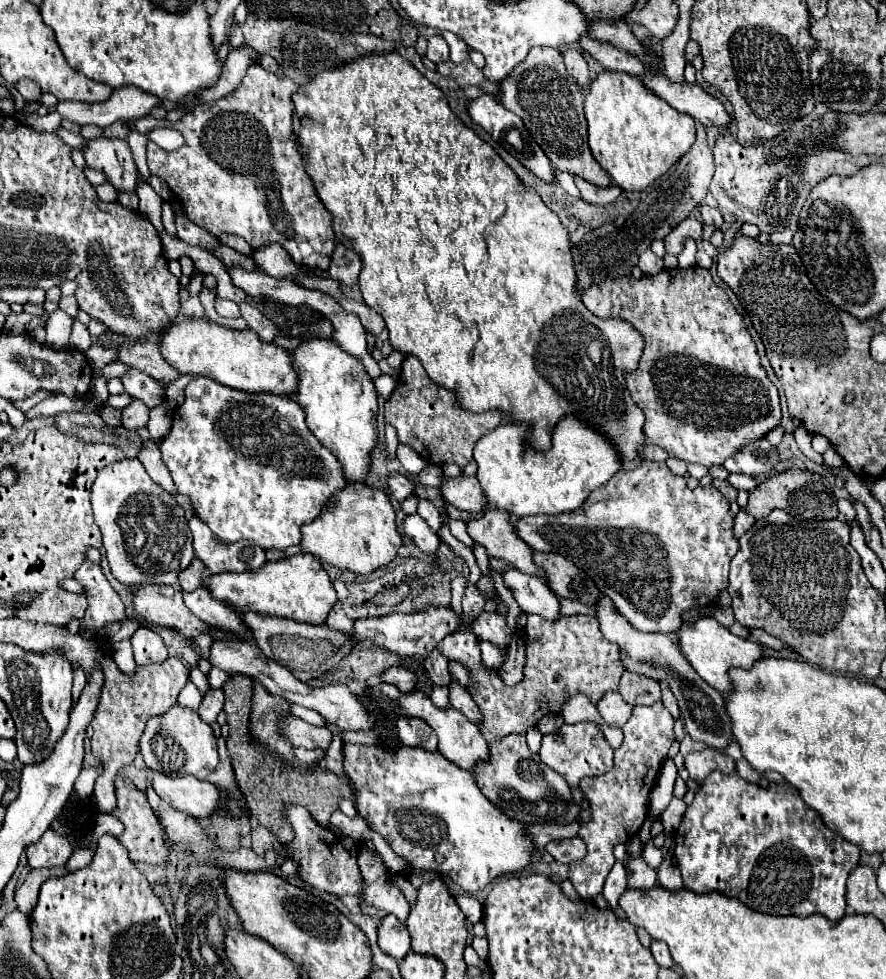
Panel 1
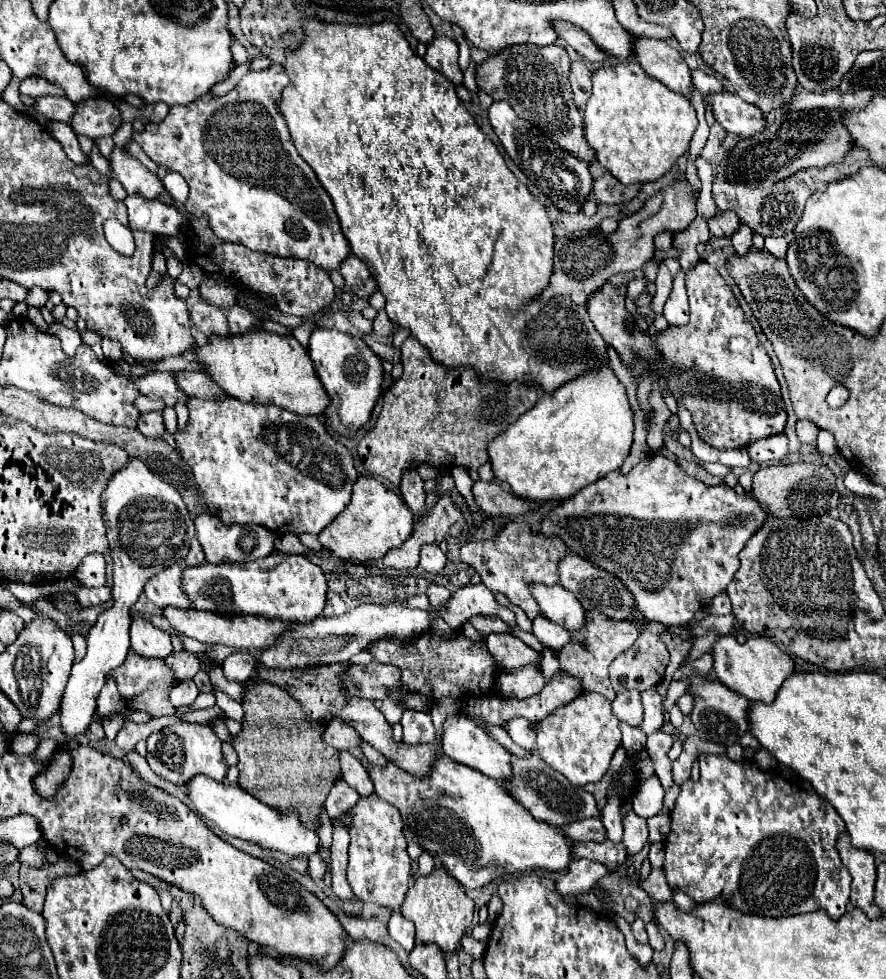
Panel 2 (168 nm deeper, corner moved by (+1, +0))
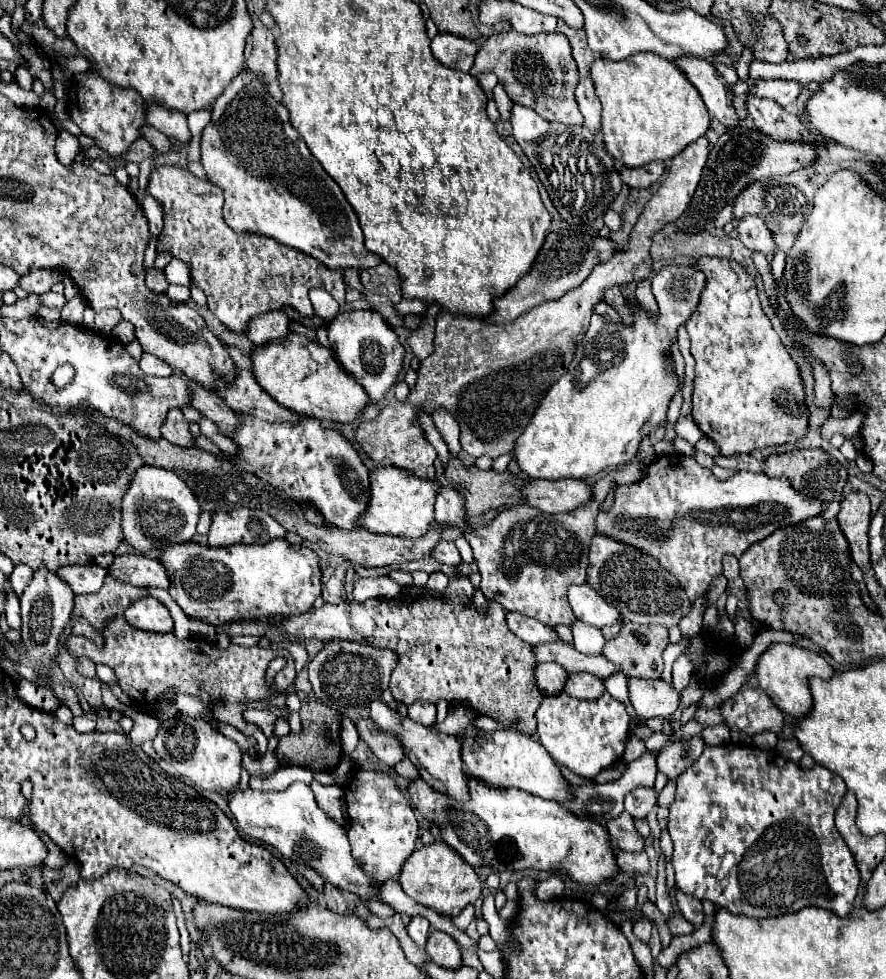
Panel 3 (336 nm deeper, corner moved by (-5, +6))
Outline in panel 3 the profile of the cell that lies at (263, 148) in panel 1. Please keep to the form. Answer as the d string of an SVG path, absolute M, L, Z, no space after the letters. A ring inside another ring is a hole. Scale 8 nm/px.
M254 77L252 83L232 99L218 121L210 121L204 127L200 149L200 161L206 171L206 179L224 191L224 219L232 231L258 233L276 239L286 247L318 259L328 269L366 269L382 261L364 247L362 229L352 205L346 201L338 183L326 177L326 171L308 151L302 135L292 127L288 109L268 93L266 83L260 77Z

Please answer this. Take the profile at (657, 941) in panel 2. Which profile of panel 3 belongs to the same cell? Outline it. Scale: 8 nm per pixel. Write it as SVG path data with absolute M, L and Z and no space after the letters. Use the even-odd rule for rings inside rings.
M676 915L672 919L668 919L668 929L672 935L688 935L694 931L694 927L682 917L682 915Z

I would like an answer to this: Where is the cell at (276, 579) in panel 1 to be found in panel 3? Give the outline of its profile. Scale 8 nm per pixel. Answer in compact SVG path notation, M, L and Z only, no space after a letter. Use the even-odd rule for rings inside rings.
M274 539L266 545L232 545L232 547L222 547L222 549L210 549L210 547L202 547L198 543L190 543L190 545L172 545L170 549L164 549L160 555L160 563L166 565L166 571L170 573L170 595L172 599L182 607L182 611L192 617L192 619L200 619L206 621L210 625L222 625L228 621L252 621L252 619L268 619L268 617L278 617L278 615L300 615L312 609L314 601L320 597L322 593L322 571L320 571L320 563L318 563L318 555L304 547L304 545L290 545L286 539Z

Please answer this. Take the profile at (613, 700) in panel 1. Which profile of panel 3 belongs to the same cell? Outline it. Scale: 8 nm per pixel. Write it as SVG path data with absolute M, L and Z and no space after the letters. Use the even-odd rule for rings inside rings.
M628 679L628 693L630 703L638 717L652 719L652 717L668 717L672 715L680 705L678 691L664 683L664 681L652 681L652 679Z

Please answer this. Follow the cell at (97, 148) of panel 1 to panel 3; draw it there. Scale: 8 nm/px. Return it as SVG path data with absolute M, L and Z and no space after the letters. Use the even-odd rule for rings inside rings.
M164 165L150 173L148 193L166 209L158 251L170 251L190 265L194 285L208 297L208 309L230 331L244 333L250 317L284 305L292 305L306 317L314 315L308 299L312 287L322 287L338 303L346 303L342 271L332 271L314 257L278 245L274 239L242 237L240 233L234 233L222 219L222 191L216 189L216 185L210 185L210 181L194 177L188 169Z

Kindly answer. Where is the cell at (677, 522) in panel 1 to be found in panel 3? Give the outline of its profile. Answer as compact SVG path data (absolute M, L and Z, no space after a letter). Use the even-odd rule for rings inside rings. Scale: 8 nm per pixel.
M674 453L674 455L658 457L652 465L648 465L640 481L632 485L620 485L614 491L614 503L610 511L600 509L594 525L598 535L606 535L614 541L630 545L654 557L664 571L672 573L678 579L690 603L694 603L698 597L706 593L712 581L722 575L724 555L734 555L736 559L740 559L740 555L752 543L762 541L764 537L780 529L782 519L784 519L784 525L794 525L806 517L820 515L822 511L824 511L824 505L820 501L802 497L796 489L790 489L786 479L772 479L772 477L766 477L764 473L740 471L728 481L718 481L712 475L712 471L700 467L694 461L694 457L684 457Z

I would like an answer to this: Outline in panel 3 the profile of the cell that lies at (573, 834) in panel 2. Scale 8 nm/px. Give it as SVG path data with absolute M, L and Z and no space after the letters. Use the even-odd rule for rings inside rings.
M622 813L618 819L612 819L608 825L606 825L608 833L610 833L610 841L614 845L618 845L620 849L624 851L642 851L644 849L644 843L642 843L642 837L640 833L636 831L634 827L634 819L630 817L630 813Z

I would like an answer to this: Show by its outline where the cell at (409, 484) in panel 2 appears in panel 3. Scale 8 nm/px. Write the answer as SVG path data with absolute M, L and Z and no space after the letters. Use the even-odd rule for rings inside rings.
M630 461L628 465L624 465L624 469L618 471L610 471L606 477L602 477L600 481L596 481L592 485L592 499L568 513L542 513L534 507L528 505L516 505L516 507L508 507L502 513L496 515L496 519L490 523L490 529L486 527L474 527L470 529L466 525L466 517L462 513L462 499L458 497L458 493L452 487L440 487L438 495L436 495L436 503L434 503L434 517L438 523L448 523L450 527L462 527L464 529L464 539L470 543L472 551L474 551L474 559L478 563L478 571L482 575L482 583L480 589L484 593L486 599L500 603L506 611L518 611L522 615L534 617L550 627L562 623L562 625L572 625L576 621L568 601L566 601L566 587L572 583L586 583L586 567L588 567L588 547L590 547L590 539L594 535L594 517L600 509L600 505L604 503L604 499L608 497L612 485L626 485L626 483L634 483L640 479L644 467L636 461Z

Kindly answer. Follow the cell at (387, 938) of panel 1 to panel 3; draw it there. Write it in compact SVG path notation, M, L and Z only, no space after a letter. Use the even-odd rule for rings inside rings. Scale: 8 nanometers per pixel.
M414 915L414 917L410 919L410 923L406 925L406 931L408 931L410 939L412 939L416 945L424 947L426 937L428 937L428 927L430 927L430 923L428 923L426 917L422 917L422 915Z

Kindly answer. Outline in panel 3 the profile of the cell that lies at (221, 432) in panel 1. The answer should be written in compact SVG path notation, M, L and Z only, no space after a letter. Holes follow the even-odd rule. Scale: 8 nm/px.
M238 415L238 429L230 435L238 451L234 457L224 451L216 457L228 461L234 469L256 475L260 481L278 487L298 503L310 503L326 521L340 529L356 527L358 517L368 505L370 481L368 469L352 443L332 427L326 427L316 417L298 417L296 423L268 423L252 415Z

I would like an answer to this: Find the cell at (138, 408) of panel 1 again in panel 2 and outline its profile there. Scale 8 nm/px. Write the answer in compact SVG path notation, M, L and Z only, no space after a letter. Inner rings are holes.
M152 411L152 413L144 413L144 415L140 415L138 431L140 431L140 433L144 433L146 437L152 437L152 439L156 439L156 437L162 437L162 435L164 435L164 431L166 431L162 413L158 413L158 411Z

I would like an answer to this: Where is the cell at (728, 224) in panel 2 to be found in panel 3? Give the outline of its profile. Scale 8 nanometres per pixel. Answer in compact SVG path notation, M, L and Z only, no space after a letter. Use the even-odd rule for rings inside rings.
M754 215L742 217L736 225L736 231L738 231L738 239L752 251L760 251L768 255L770 251L776 249L772 233L768 231L768 227L760 217L754 217Z

